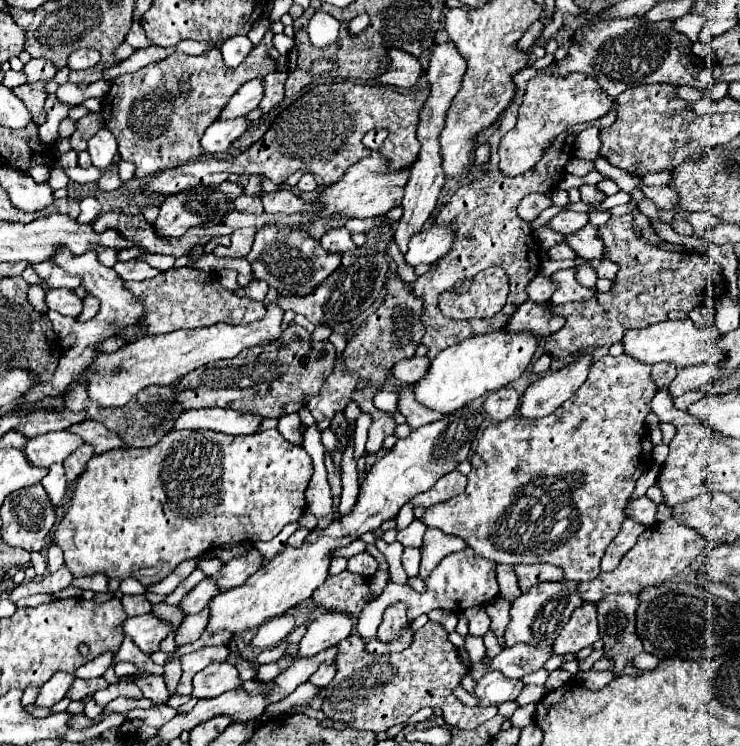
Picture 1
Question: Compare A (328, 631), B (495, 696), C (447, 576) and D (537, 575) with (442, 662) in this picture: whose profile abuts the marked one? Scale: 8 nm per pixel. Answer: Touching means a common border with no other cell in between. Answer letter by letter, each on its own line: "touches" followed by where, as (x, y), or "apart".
A: touches (345, 639)
B: touches (488, 706)
C: touches (360, 636)
D: apart

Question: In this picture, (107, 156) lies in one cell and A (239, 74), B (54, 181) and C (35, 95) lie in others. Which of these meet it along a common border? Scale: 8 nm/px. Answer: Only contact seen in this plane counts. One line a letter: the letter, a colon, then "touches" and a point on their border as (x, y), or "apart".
A: touches (114, 137)
B: apart
C: apart

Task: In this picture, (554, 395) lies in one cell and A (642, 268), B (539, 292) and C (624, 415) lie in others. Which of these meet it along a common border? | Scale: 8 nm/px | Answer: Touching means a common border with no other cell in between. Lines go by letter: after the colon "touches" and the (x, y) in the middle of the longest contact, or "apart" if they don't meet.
A: touches (579, 352)
B: apart
C: touches (561, 403)

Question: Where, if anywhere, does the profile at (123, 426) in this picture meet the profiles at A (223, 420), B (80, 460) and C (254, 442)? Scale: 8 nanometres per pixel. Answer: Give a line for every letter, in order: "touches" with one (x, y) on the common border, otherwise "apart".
A: touches (177, 417)
B: apart
C: touches (151, 445)

